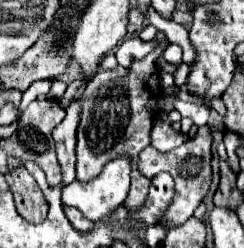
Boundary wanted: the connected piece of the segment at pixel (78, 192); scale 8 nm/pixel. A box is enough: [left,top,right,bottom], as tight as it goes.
[62,156,132,222]

